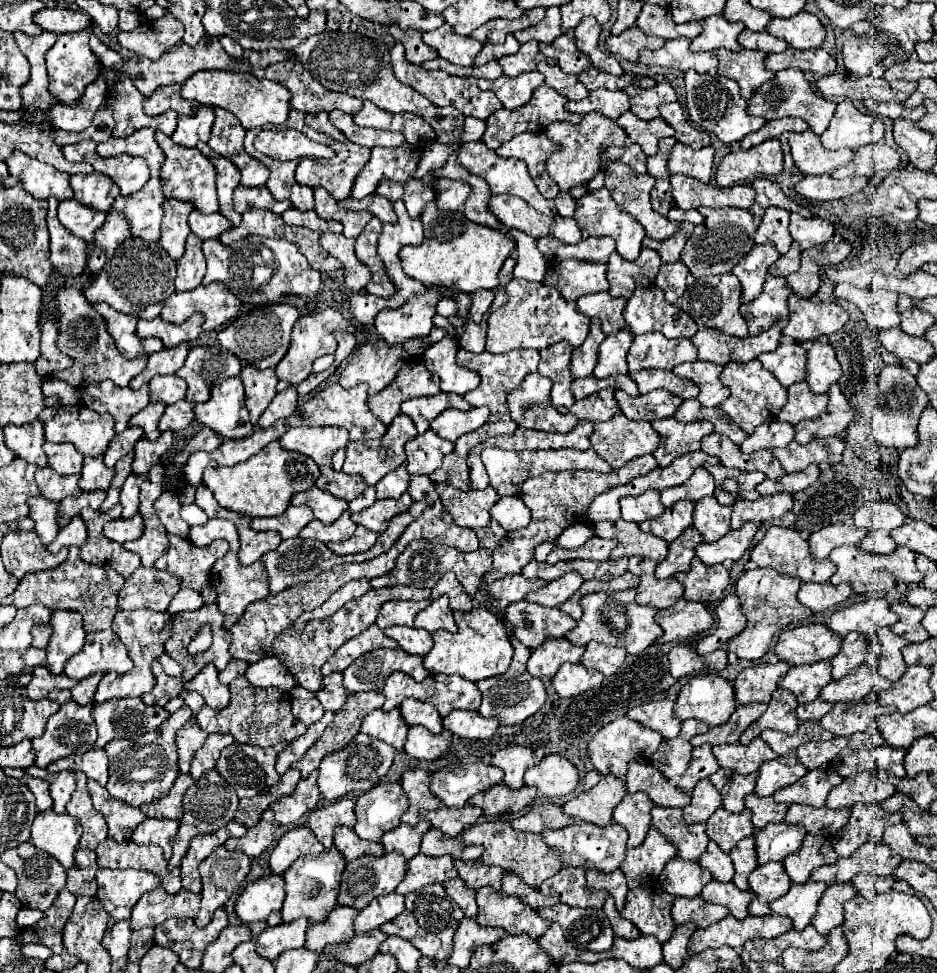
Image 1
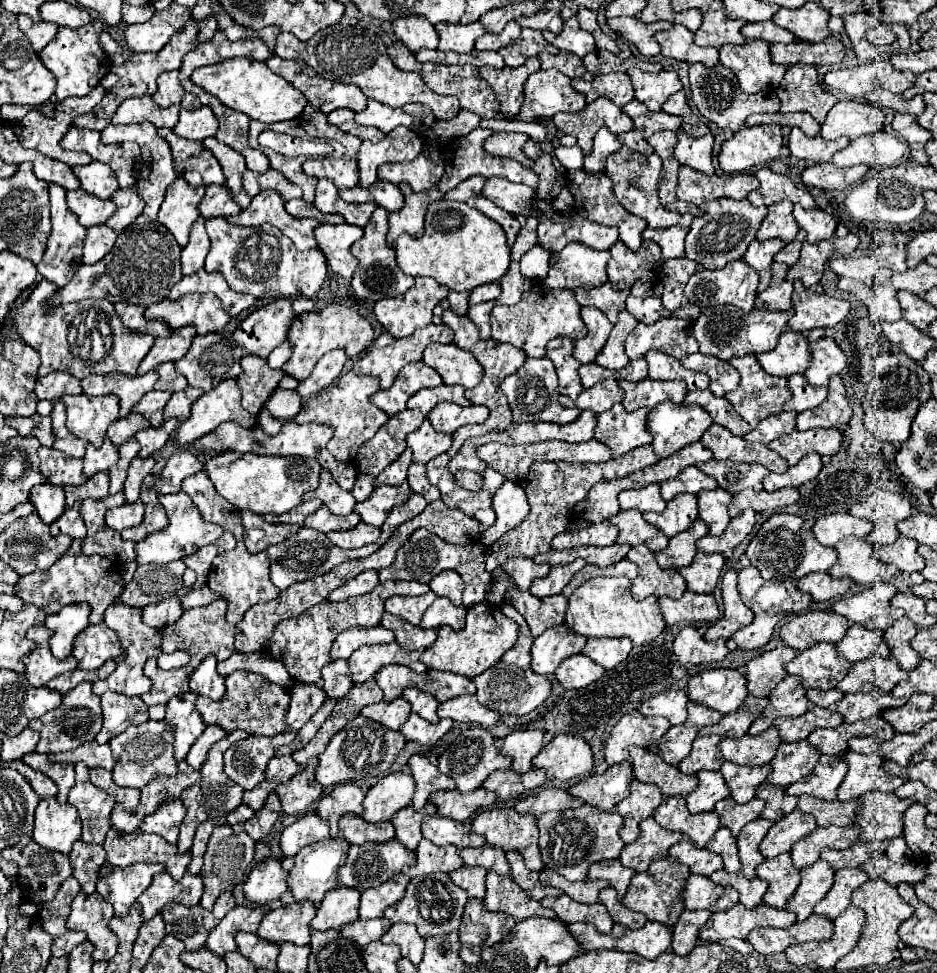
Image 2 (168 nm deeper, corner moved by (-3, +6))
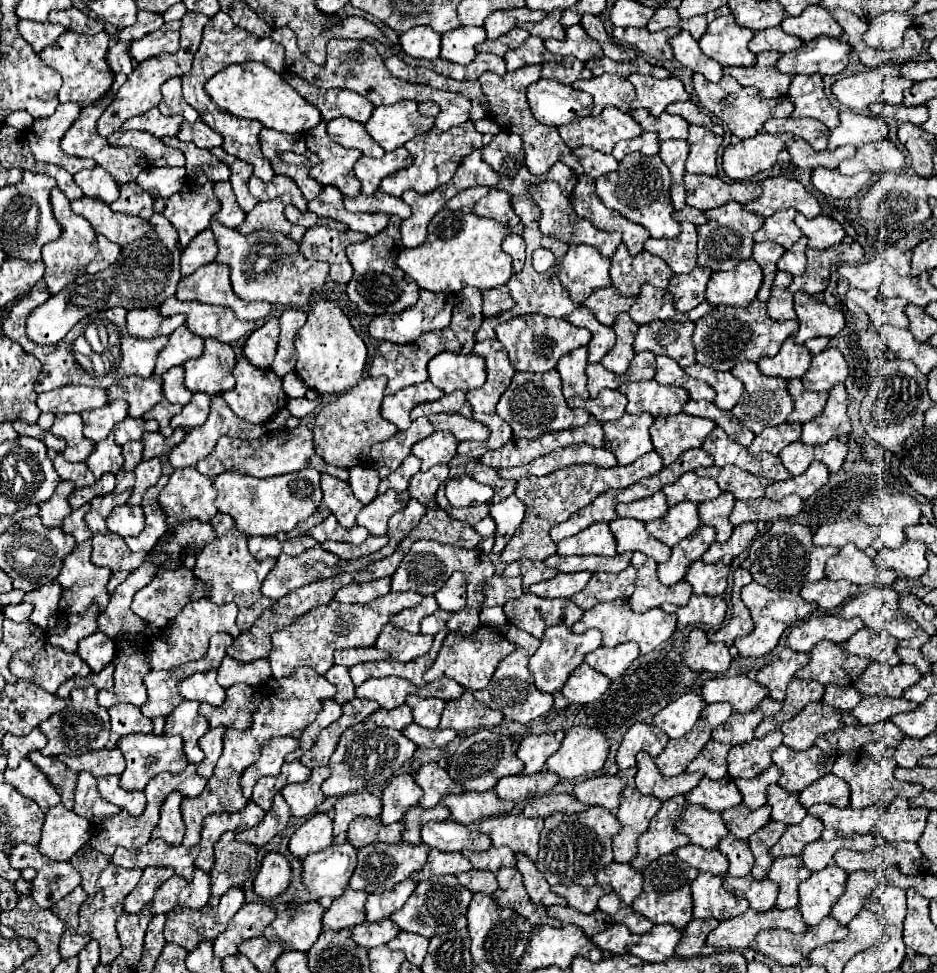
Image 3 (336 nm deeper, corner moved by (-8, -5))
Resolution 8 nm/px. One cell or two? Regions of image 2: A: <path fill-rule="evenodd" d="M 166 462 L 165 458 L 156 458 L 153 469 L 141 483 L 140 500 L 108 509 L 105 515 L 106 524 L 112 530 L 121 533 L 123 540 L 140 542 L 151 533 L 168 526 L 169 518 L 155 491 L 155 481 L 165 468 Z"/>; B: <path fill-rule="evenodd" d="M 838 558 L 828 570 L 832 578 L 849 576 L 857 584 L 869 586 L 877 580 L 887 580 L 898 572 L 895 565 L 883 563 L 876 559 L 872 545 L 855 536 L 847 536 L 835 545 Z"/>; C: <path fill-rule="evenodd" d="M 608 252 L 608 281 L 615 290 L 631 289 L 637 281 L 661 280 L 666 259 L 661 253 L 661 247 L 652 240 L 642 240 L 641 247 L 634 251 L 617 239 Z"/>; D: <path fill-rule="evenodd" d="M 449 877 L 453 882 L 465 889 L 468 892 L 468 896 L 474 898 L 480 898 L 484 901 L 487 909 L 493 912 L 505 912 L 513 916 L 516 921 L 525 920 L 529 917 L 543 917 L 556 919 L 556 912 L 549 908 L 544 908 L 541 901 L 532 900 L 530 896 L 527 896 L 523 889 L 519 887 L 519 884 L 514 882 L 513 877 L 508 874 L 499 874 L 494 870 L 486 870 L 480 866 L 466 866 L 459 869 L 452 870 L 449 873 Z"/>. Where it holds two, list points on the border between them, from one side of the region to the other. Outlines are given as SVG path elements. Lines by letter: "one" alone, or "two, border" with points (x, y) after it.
A: two, border (140, 499), (143, 506), (142, 519), (137, 525), (127, 527), (120, 532)
B: one
C: one
D: two, border (488, 871), (485, 874), (485, 892), (482, 898)

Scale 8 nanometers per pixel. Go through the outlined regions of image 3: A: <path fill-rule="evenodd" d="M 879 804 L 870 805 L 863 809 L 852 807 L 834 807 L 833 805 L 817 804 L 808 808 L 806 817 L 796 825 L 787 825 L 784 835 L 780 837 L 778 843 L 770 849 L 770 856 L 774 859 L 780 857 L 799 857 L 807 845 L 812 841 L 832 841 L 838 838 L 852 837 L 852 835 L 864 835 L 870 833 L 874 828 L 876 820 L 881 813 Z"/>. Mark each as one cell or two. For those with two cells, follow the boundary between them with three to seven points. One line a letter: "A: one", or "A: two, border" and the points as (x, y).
A: two, border (807, 814), (815, 816), (822, 823), (821, 839)

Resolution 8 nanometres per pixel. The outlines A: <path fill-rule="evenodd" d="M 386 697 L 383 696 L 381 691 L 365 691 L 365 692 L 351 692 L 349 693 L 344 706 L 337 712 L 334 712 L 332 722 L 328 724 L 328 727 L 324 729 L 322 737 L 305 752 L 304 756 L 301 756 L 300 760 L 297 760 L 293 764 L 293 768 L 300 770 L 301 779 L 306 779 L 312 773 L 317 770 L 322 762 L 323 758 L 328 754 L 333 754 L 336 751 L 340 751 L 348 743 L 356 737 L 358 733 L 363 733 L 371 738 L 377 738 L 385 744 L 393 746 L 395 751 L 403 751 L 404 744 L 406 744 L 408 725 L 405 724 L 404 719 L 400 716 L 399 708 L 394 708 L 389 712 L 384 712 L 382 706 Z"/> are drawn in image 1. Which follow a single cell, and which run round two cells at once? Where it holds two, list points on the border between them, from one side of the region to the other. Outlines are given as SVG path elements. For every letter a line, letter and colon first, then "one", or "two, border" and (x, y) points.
A: two, border (380, 709), (370, 711), (361, 720), (359, 725), (360, 732)

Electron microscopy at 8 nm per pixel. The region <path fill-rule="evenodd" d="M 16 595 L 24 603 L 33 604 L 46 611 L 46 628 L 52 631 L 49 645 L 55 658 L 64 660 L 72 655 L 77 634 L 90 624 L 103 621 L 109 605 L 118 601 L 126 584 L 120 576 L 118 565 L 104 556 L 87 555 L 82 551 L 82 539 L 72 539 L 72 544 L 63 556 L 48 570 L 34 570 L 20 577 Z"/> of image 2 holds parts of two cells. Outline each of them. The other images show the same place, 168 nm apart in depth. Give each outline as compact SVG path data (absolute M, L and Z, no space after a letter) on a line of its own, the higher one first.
M72 539L71 547L48 570L34 570L20 577L16 585L16 595L22 598L24 603L44 609L46 615L56 614L70 604L89 604L90 624L99 624L103 621L107 607L118 601L126 586L120 576L118 565L112 564L111 560L104 556L83 553L82 539Z
M79 602L61 608L56 614L46 615L46 628L52 631L49 645L55 658L64 660L72 655L77 634L90 626L89 604Z

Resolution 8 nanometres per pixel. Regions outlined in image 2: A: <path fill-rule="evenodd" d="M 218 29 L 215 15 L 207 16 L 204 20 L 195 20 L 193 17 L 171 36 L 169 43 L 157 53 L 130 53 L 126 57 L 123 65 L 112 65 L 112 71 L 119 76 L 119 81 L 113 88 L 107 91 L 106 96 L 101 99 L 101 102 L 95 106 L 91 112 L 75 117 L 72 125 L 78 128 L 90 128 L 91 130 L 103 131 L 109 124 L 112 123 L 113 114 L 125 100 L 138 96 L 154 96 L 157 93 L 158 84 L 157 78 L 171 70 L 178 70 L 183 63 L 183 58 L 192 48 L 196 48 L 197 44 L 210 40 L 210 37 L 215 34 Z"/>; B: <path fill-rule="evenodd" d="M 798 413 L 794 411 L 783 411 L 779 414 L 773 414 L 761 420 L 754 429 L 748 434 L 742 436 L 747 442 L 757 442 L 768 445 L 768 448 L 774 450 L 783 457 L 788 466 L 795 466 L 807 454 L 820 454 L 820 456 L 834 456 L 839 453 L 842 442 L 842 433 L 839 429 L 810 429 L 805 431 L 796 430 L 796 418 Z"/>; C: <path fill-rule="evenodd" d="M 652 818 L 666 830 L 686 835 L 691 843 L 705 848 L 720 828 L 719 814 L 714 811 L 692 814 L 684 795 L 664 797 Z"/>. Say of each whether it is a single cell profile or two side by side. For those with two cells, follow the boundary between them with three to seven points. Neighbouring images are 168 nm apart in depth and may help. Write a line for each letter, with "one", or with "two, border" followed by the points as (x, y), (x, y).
A: one
B: two, border (795, 429), (773, 439), (768, 445)
C: one

